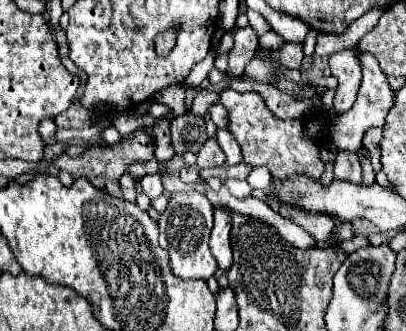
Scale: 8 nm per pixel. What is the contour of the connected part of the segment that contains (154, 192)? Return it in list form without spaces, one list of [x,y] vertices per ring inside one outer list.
[[[153,174],[153,176],[145,176],[143,180],[141,180],[141,186],[143,186],[143,192],[151,198],[151,200],[155,200],[155,198],[159,198],[161,194],[163,194],[163,184],[161,184],[161,174]]]

